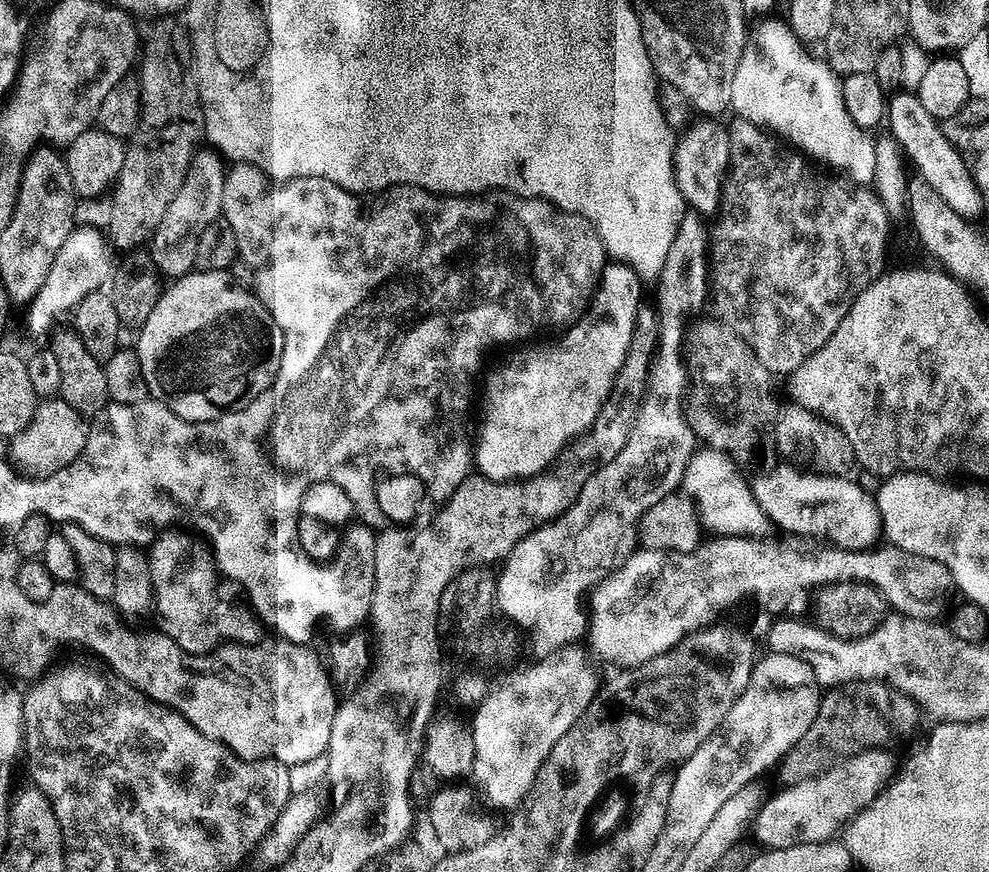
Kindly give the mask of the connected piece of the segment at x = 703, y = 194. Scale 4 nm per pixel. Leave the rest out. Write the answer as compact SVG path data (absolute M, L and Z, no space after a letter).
M714 122L704 123L708 124L694 125L681 140L679 137L675 141L672 153L672 173L685 205L691 211L710 218L716 214L713 204L722 204L722 189L718 187L716 180L727 177L730 146L727 133L724 133L722 128L719 129Z

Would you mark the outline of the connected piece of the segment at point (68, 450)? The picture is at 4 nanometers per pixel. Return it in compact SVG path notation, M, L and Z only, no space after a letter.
M59 398L41 399L34 410L34 418L30 418L30 426L11 437L11 459L17 465L24 464L23 471L33 477L49 476L60 468L70 466L70 462L82 454L88 437L88 426L89 421L78 410L74 410L70 402Z

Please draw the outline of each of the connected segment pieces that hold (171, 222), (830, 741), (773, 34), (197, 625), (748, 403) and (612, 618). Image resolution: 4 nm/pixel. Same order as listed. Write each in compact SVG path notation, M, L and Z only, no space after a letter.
M197 150L190 162L190 170L178 190L174 194L174 202L166 206L166 214L162 214L162 222L158 222L156 232L150 241L152 267L161 277L168 276L169 281L180 277L196 268L198 254L198 238L210 222L221 219L222 182L226 171L225 161L214 150Z
M855 680L821 695L814 722L778 765L780 784L787 786L822 774L827 768L871 748L891 749L920 724L922 709L906 694L882 680Z
M780 22L780 24L760 25L756 30L756 48L752 48L752 46L745 47L744 55L734 70L734 78L730 82L730 98L728 99L731 111L736 111L735 115L739 117L739 119L754 122L758 127L775 134L781 141L787 142L793 149L799 150L801 153L803 153L805 157L811 158L813 161L821 160L821 162L816 162L819 162L821 165L829 164L829 166L824 165L829 169L837 168L837 170L832 169L837 173L845 172L845 174L840 174L843 174L845 177L847 177L847 179L851 181L853 185L871 185L875 178L875 148L877 146L877 141L875 139L871 140L871 138L868 137L871 135L869 135L865 129L858 127L854 120L850 118L848 114L846 114L845 106L841 98L842 90L840 89L840 80L838 79L836 73L828 67L827 63L825 63L823 59L817 58L817 60L815 60L814 57L807 56L807 54L804 52L807 52L805 45L800 43L799 38L792 33L792 30L788 27L787 23Z
M157 531L146 548L150 562L150 582L154 582L154 612L157 617L160 615L164 623L164 635L178 642L182 650L199 653L212 652L229 642L257 644L265 639L265 625L251 611L231 608L226 601L216 597L218 572L209 549L195 535L192 537L184 532L172 531Z
M715 323L700 325L686 338L686 363L690 381L686 397L688 425L701 445L729 454L748 452L759 442L760 435L769 431L774 419L776 404L768 393L774 376L766 370L766 366L762 366L762 362L758 362L758 354L754 354L754 350L750 350L750 346L746 346L746 342L742 342L742 338L734 334L734 330L723 323Z
M772 534L765 535L763 538L753 538L751 536L726 536L723 538L712 538L714 540L703 543L693 552L667 552L657 548L639 547L627 563L623 564L619 570L612 572L605 580L592 590L590 594L590 627L586 633L587 639L592 639L592 648L602 656L609 656L610 659L620 664L624 668L635 668L638 664L645 664L650 658L670 650L679 640L686 638L691 632L697 632L699 628L707 628L709 624L717 623L721 619L720 612L727 610L731 604L736 604L739 600L744 600L747 596L753 596L772 618L800 618L805 614L808 608L808 595L813 595L814 590L820 590L827 585L838 583L858 583L870 584L884 596L884 600L889 609L895 610L901 616L918 618L919 620L930 620L938 616L940 607L944 604L944 595L947 594L948 588L953 587L952 575L946 570L942 562L934 562L934 558L922 558L918 554L910 554L901 548L891 546L873 546L871 548L838 548L827 542L813 542L811 539L803 536L793 536L784 534L779 537L781 540L775 540Z

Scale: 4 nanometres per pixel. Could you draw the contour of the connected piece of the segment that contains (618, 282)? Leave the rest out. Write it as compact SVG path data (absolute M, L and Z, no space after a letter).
M605 263L592 299L578 319L559 333L561 336L557 340L513 347L513 352L505 360L498 361L485 374L484 393L478 396L480 429L474 432L475 471L487 480L521 482L549 468L576 437L584 435L612 395L612 383L618 370L622 370L622 362L630 350L636 317L641 311L640 280L635 270L628 264Z

